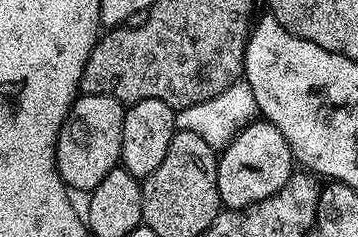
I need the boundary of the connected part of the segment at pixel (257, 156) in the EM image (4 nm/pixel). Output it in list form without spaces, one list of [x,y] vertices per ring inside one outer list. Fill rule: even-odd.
[[[264,119],[254,120],[253,124],[241,130],[234,137],[232,143],[220,150],[217,158],[217,182],[219,183],[222,206],[225,209],[246,209],[248,205],[259,203],[263,199],[275,195],[275,191],[284,187],[294,172],[293,152],[287,143],[287,139],[283,139],[283,135],[269,121]]]

